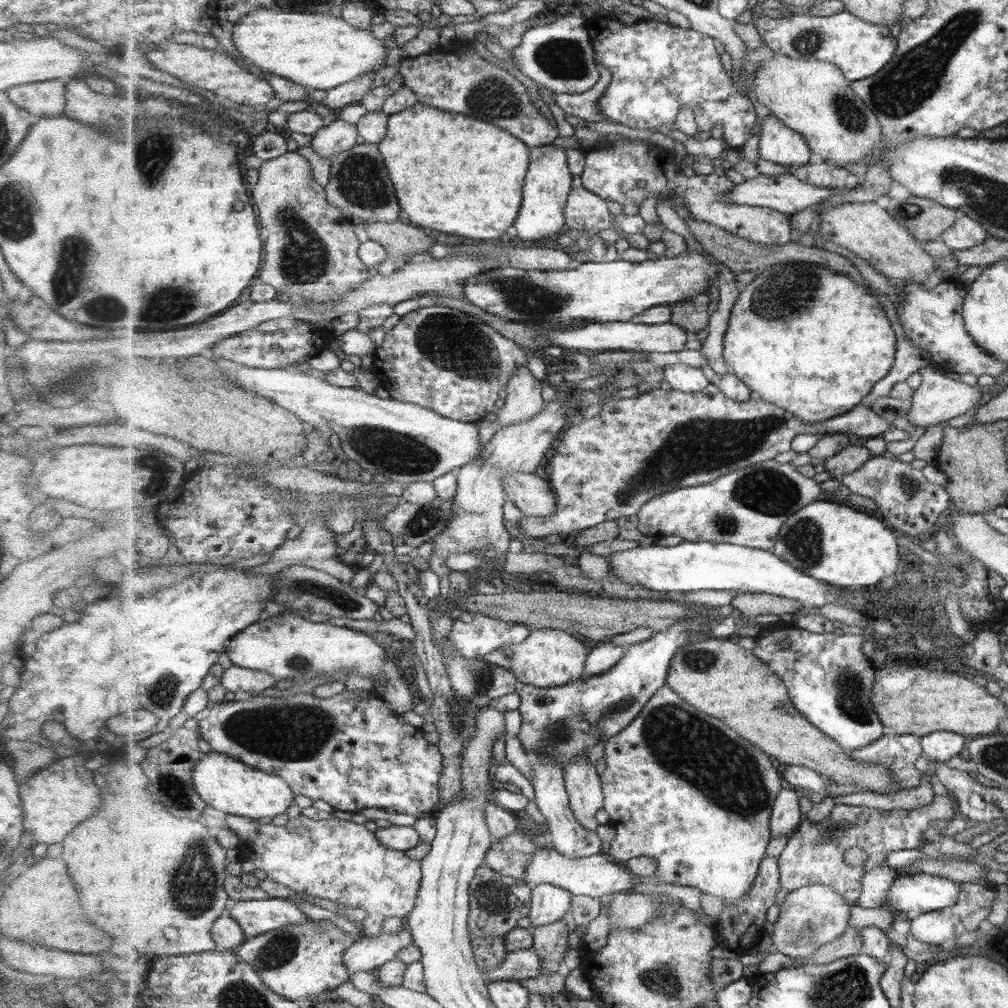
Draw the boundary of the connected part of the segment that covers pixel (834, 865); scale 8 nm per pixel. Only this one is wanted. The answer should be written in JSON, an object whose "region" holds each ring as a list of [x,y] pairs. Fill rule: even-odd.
{"region":[[[936,795],[934,801],[929,805],[914,809],[895,809],[886,811],[880,808],[869,808],[866,806],[851,806],[839,803],[831,815],[825,818],[823,822],[811,821],[805,818],[799,824],[799,827],[791,833],[785,850],[779,855],[779,866],[781,873],[781,885],[789,893],[805,886],[821,884],[822,886],[831,886],[836,892],[843,894],[848,900],[848,904],[857,905],[863,893],[864,877],[869,873],[871,868],[877,866],[889,866],[887,854],[893,850],[913,850],[921,846],[925,840],[925,830],[931,826],[933,820],[951,820],[955,816],[955,798],[951,796]],[[849,848],[863,848],[867,852],[867,863],[861,867],[849,865],[845,861],[845,852]]]}

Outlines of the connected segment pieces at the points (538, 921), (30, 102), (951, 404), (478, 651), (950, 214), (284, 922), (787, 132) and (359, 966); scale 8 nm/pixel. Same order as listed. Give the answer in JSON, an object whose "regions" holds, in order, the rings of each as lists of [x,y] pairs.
{"regions":[[[[538,885],[532,890],[532,912],[529,916],[530,931],[549,926],[567,918],[574,895],[554,885]]],[[[45,80],[20,84],[4,93],[17,107],[30,115],[47,117],[61,115],[65,106],[65,83],[61,80]]],[[[927,364],[919,370],[922,374],[922,385],[914,392],[914,404],[907,416],[907,420],[917,427],[926,429],[926,427],[946,423],[951,418],[967,414],[983,400],[984,393],[979,390],[979,385],[957,381],[940,371],[933,364]]],[[[462,612],[452,624],[448,638],[465,658],[489,655],[507,643],[521,643],[531,634],[526,624],[495,619],[483,613]]],[[[915,195],[905,200],[892,198],[885,209],[923,242],[941,239],[943,232],[949,230],[962,215],[959,211]]],[[[294,899],[239,901],[231,908],[230,914],[240,923],[249,939],[285,926],[303,925],[311,921]]],[[[773,114],[765,117],[759,136],[761,158],[794,168],[809,164],[812,150],[806,137],[779,120],[779,117]]],[[[406,926],[398,932],[384,932],[378,938],[362,936],[347,950],[344,964],[350,973],[376,971],[398,958],[399,950],[414,945],[412,931]]]]}

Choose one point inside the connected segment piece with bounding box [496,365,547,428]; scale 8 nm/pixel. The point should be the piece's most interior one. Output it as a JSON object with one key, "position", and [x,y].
{"position":[524,401]}

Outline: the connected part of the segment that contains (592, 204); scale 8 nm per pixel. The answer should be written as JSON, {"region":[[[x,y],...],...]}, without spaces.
{"region":[[[573,188],[566,205],[567,229],[588,231],[612,228],[613,218],[607,202],[591,189]]]}

